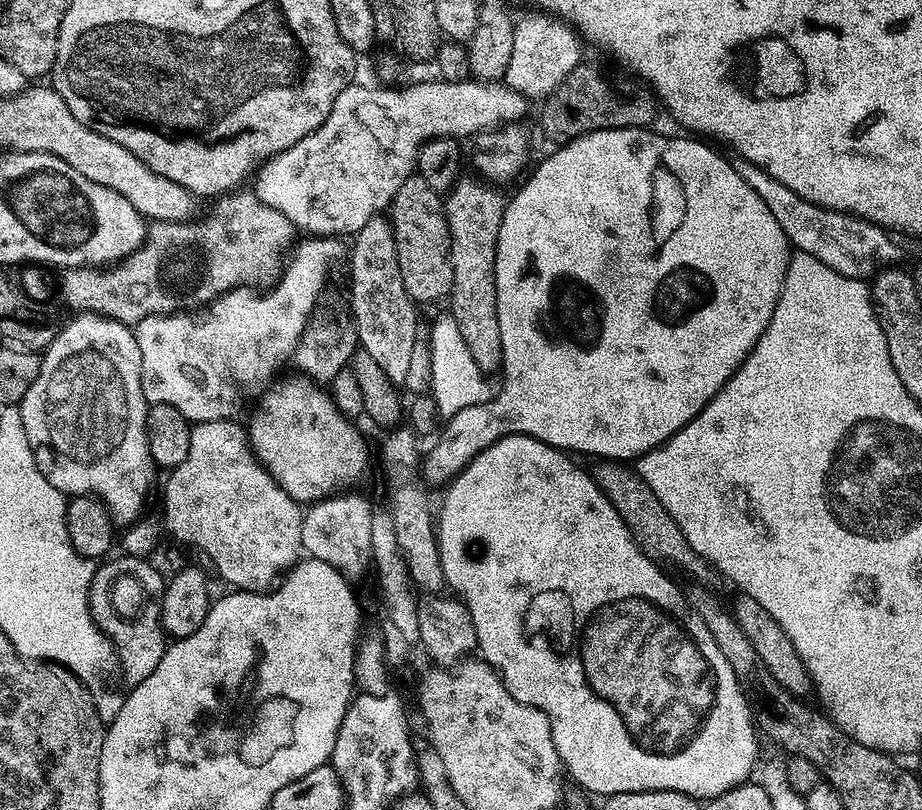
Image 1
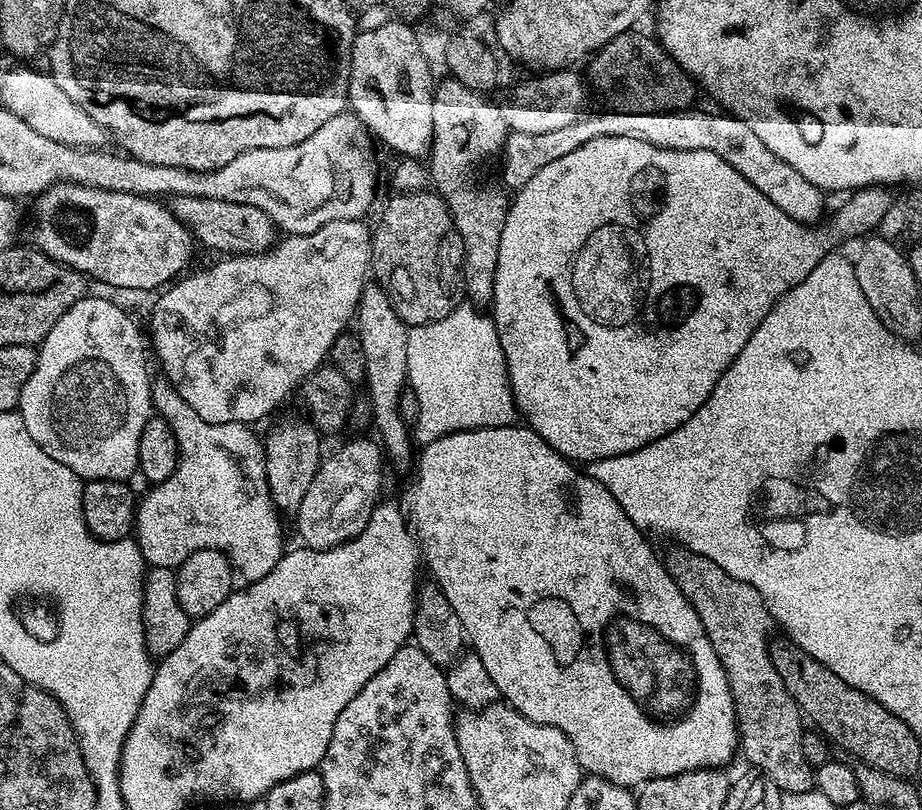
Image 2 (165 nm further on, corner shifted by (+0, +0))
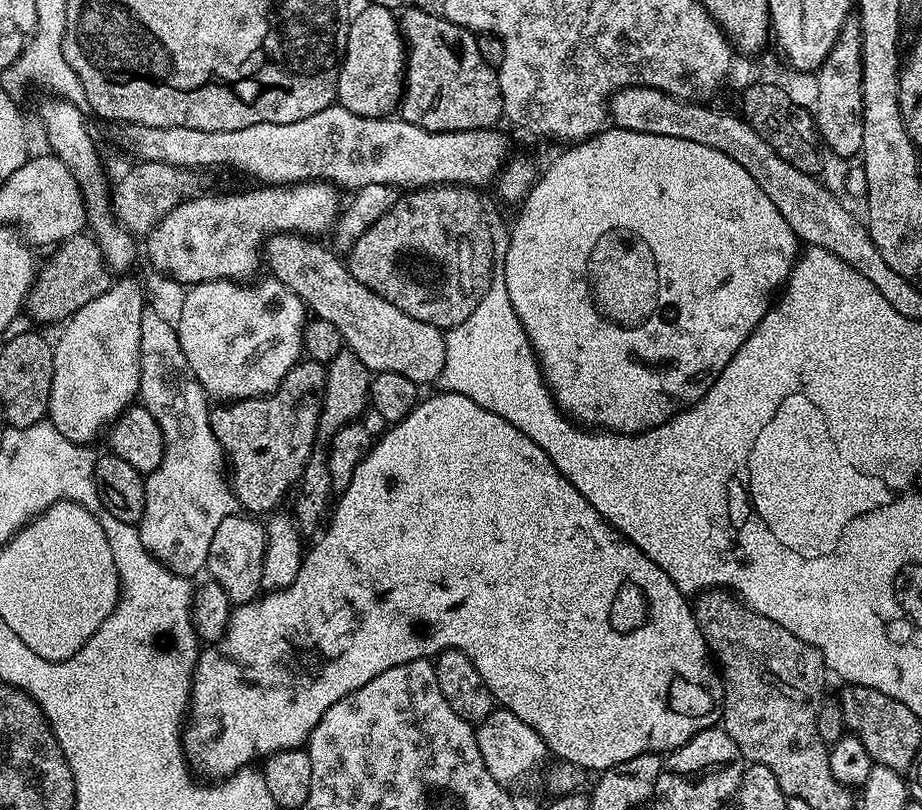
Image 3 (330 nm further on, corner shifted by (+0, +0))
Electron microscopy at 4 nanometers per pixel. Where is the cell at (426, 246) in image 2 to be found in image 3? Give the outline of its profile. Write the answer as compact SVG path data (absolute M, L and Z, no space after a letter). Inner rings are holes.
M442 184L434 188L417 188L401 195L394 202L394 206L390 206L390 210L386 210L386 214L382 214L382 218L378 218L378 222L374 222L364 231L362 238L358 238L352 243L346 256L346 263L349 270L352 271L352 276L358 278L358 282L362 282L362 286L374 290L374 294L386 298L386 302L398 306L398 310L410 314L410 318L414 318L418 322L432 324L441 330L447 330L466 322L466 318L470 318L474 306L478 306L478 302L482 302L482 294L486 294L486 290L490 290L492 274L498 268L498 248L496 252L496 244L492 241L492 228L488 225L488 216L484 213L484 204L480 201L480 196L481 193L475 188L451 184Z

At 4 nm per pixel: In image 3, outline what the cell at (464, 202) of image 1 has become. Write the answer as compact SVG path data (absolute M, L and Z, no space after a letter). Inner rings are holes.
M420 8L407 9L399 17L399 21L406 45L404 94L400 98L399 119L419 124L428 132L461 132L499 125L499 120L504 116L501 77L497 69L490 67L482 58L482 54L478 54L477 33Z

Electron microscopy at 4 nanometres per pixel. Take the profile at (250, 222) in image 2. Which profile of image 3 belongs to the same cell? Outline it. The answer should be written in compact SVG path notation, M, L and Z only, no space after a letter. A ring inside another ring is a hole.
M294 232L268 237L264 241L262 260L272 271L269 272L271 279L298 294L315 319L330 322L344 340L345 349L357 355L372 374L402 374L402 378L410 378L410 382L418 386L437 381L446 362L445 333L432 324L410 318L410 314L362 286L362 282L352 276L347 263L341 257L339 260L331 247L323 248L320 243L319 239Z

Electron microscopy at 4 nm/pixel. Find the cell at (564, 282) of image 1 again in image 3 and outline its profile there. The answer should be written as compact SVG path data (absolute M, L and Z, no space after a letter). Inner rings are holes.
M608 126L597 132L595 136L589 136L587 140L581 140L565 148L568 149L545 172L543 170L539 173L535 184L524 196L519 205L520 213L517 214L516 221L512 224L512 237L508 240L508 249L505 252L503 249L502 271L506 278L506 291L510 293L510 306L514 306L514 314L518 314L518 318L526 330L528 341L536 351L537 360L540 361L540 373L543 374L544 381L548 383L548 389L552 391L552 397L555 398L556 406L561 412L592 430L629 434L645 432L666 422L671 416L683 412L691 404L696 404L706 394L706 390L710 390L710 386L714 386L714 382L722 374L726 362L730 362L730 358L734 358L734 354L738 354L738 346L742 346L742 342L746 342L746 338L750 338L750 334L758 326L758 322L762 322L762 318L772 307L774 297L788 283L788 276L796 265L802 244L796 239L794 230L790 230L790 226L786 226L786 218L782 218L782 214L778 214L774 202L770 202L770 198L766 198L766 193L758 187L758 182L754 182L754 178L750 178L750 174L746 174L746 170L742 170L742 166L738 166L738 162L734 162L734 158L726 158L726 154L722 154L718 150L710 150L710 146L702 146L698 142L686 142L686 138L666 138L662 134L642 134L634 130Z

